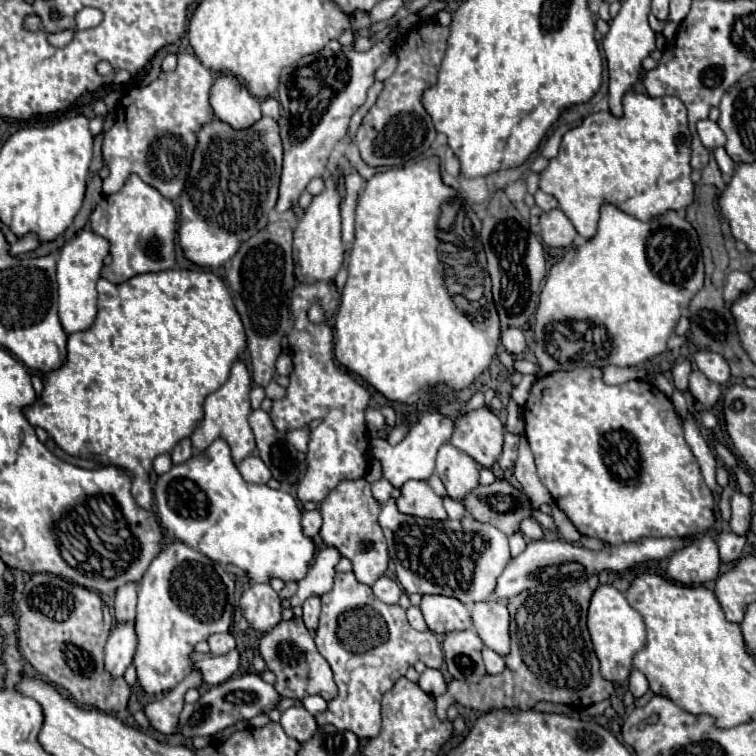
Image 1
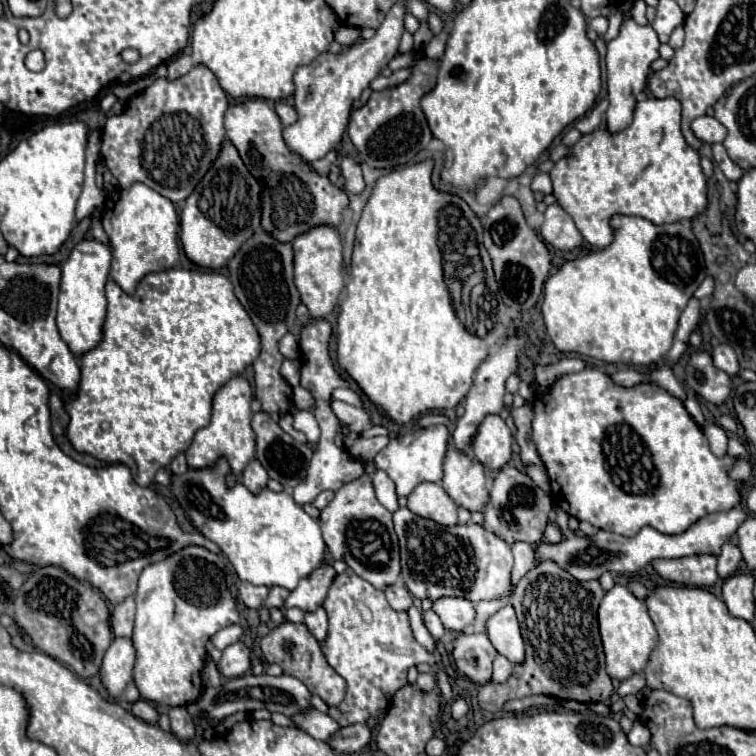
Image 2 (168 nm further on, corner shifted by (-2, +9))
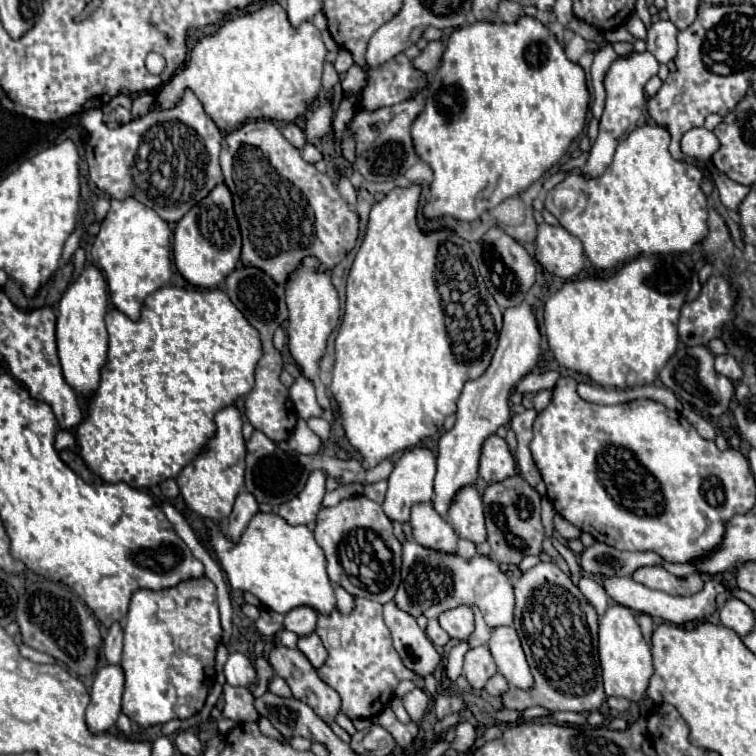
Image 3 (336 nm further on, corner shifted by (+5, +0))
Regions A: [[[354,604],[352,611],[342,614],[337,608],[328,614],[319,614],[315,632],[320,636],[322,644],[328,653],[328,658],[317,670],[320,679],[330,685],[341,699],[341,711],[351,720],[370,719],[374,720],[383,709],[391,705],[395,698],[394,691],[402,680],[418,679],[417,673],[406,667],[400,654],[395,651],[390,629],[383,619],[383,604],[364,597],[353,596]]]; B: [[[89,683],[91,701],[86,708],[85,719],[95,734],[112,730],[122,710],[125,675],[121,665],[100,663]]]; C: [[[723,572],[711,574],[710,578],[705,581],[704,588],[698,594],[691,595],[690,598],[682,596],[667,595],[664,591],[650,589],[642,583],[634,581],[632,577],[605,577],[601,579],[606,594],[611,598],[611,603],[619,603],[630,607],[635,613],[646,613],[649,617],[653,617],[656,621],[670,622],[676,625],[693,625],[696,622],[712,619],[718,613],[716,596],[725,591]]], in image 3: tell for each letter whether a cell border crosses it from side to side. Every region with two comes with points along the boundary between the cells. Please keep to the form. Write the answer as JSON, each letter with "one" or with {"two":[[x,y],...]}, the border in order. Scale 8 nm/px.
{"A":"one","B":"one","C":"one"}

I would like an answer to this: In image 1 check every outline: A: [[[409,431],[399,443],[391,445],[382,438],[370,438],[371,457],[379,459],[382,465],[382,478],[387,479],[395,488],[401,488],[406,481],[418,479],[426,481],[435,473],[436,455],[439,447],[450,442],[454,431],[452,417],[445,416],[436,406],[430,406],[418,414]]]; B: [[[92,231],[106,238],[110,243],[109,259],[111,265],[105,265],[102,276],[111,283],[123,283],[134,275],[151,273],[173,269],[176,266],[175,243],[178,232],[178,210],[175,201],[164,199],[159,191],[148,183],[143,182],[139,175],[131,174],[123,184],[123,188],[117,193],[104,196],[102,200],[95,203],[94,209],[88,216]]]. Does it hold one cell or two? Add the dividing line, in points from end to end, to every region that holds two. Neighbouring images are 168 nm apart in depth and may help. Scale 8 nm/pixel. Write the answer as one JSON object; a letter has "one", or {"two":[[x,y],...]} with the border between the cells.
{"A":"one","B":"one"}

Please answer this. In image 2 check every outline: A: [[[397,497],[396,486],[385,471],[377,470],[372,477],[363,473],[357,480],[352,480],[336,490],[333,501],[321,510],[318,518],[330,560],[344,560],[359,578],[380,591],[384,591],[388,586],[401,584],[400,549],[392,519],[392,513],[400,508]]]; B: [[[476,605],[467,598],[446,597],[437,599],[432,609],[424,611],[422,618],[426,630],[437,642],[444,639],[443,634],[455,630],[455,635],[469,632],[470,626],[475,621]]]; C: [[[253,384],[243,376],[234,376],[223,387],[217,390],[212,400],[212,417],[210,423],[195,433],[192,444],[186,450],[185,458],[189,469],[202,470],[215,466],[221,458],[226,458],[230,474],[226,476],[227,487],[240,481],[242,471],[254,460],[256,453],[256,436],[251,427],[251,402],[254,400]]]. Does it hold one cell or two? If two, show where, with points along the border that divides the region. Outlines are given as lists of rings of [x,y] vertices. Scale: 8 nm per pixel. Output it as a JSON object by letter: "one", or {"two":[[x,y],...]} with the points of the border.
{"A":{"two":[[372,477],[371,482],[375,497],[391,513]]},"B":{"two":[[432,609],[440,621],[447,633]]},"C":"one"}

